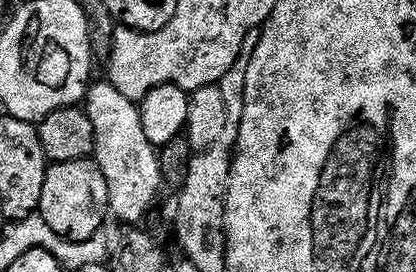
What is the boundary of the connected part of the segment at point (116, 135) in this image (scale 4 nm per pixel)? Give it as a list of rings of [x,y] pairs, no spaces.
[[[107,80],[94,81],[85,92],[83,99],[85,115],[91,120],[91,128],[95,128],[95,148],[93,158],[96,166],[102,170],[109,189],[109,209],[112,217],[117,217],[125,224],[141,224],[149,214],[149,209],[157,202],[157,193],[161,190],[161,162],[157,159],[158,147],[148,142],[143,128],[141,111],[138,103],[127,100],[123,92],[119,92]]]

